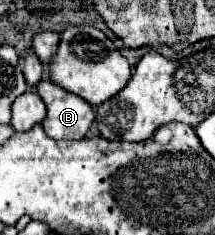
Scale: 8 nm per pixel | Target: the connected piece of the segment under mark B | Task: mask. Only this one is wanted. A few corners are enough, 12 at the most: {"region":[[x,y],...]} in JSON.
{"region":[[50,79],[36,91],[48,137],[82,139],[94,121],[84,99]]}

